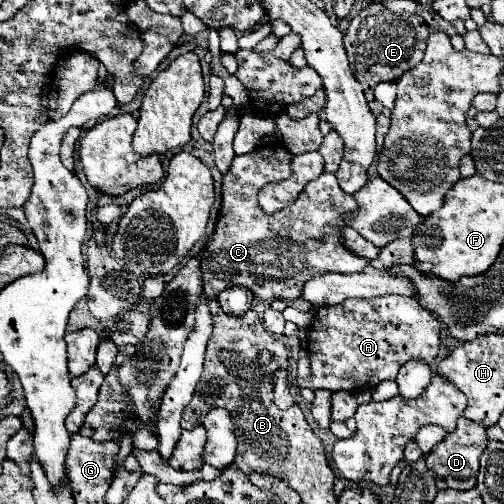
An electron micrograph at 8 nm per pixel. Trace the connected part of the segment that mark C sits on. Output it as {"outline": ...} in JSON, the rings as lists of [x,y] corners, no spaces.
{"outline":[[[272,141],[264,147],[256,147],[252,153],[240,155],[232,161],[230,171],[222,179],[222,207],[220,207],[220,219],[216,221],[216,229],[206,243],[206,247],[200,251],[200,277],[204,281],[204,295],[208,299],[216,299],[224,289],[228,287],[248,287],[256,297],[270,301],[274,299],[296,299],[300,297],[300,287],[306,279],[318,273],[360,273],[366,267],[370,267],[370,259],[364,259],[356,253],[352,253],[342,243],[342,223],[350,221],[358,213],[356,199],[352,195],[346,195],[340,187],[334,175],[320,175],[318,179],[310,181],[296,201],[276,213],[262,211],[258,203],[258,191],[274,181],[282,181],[290,177],[290,159],[292,153],[286,151],[286,147],[280,141]]]}

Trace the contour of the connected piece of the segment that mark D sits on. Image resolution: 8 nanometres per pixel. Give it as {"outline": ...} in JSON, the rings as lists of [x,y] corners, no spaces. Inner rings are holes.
{"outline":[[[460,417],[456,431],[448,433],[426,455],[428,467],[432,467],[432,471],[436,473],[436,487],[438,489],[460,489],[460,491],[474,489],[476,487],[476,475],[478,475],[478,459],[480,459],[480,453],[486,447],[486,443],[488,443],[486,429],[468,421],[466,417]]]}

